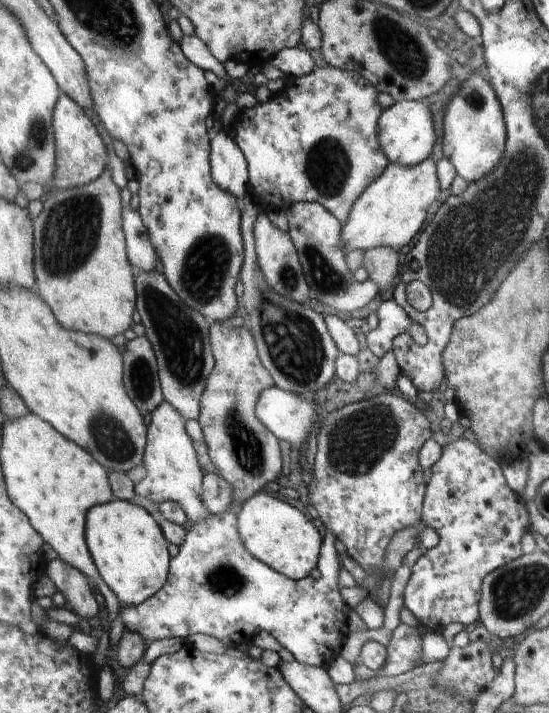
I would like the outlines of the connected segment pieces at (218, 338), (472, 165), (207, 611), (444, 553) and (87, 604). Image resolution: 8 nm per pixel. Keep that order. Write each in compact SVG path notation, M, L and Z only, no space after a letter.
M220 321L209 323L215 365L202 393L197 419L212 464L232 488L232 504L244 504L261 489L277 484L282 477L278 438L254 414L260 393L276 385L261 363L254 337L247 327L234 327Z
M472 74L454 96L456 98L452 97L443 117L443 154L454 165L457 174L472 184L500 164L506 146L504 113L496 92L480 74Z
M231 510L219 512L210 516L208 520L202 520L200 524L193 524L192 529L186 531L178 553L169 560L168 582L148 600L136 606L119 606L120 620L126 630L142 636L146 644L176 636L186 639L190 634L208 634L220 640L227 649L242 644L252 646L254 636L266 630L282 648L286 648L294 656L296 661L328 668L340 655L342 642L353 627L350 623L351 615L338 589L338 574L341 569L334 549L334 534L326 529L317 562L320 578L308 575L300 580L292 580L262 564L244 548L238 536L236 518L237 515Z
M459 438L442 446L442 454L431 468L432 476L423 500L421 521L428 528L436 530L439 540L436 546L428 549L413 564L403 595L403 606L426 629L442 632L452 622L475 626L479 621L480 588L484 576L523 554L520 541L529 530L529 514L523 497L519 497L508 486L501 465L499 460L482 452L476 443Z
M56 558L47 561L45 573L68 600L68 606L72 606L72 611L80 618L88 620L98 614L98 604L90 592L88 578L82 572L78 572L78 568Z

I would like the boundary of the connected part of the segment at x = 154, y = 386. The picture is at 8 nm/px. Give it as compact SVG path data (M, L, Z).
M145 336L129 337L124 347L124 384L142 416L152 414L164 402L158 361Z

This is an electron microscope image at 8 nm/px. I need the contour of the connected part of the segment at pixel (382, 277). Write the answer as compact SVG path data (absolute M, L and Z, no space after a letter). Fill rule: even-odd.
M387 246L371 248L364 252L362 266L368 273L368 279L373 280L379 290L390 286L401 271L398 253L396 248Z

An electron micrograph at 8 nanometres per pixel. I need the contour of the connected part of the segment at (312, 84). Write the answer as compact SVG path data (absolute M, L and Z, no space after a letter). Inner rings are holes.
M330 65L324 66L324 68L316 67L306 76L295 77L289 75L286 80L287 83L284 84L284 88L271 93L269 99L263 103L257 103L249 109L239 108L230 130L234 142L238 144L238 148L242 150L242 154L246 158L252 202L256 206L260 207L262 205L266 208L271 206L283 208L297 202L316 202L326 208L330 214L334 214L342 225L348 220L348 214L350 214L350 210L352 210L352 206L354 206L358 197L384 172L384 168L389 163L388 158L382 154L382 148L380 148L380 142L378 142L378 122L383 112L383 108L377 101L378 92L364 76L360 76L350 69L334 68Z

